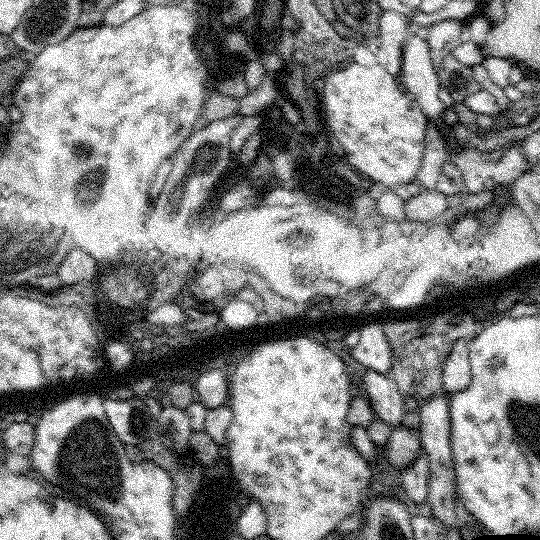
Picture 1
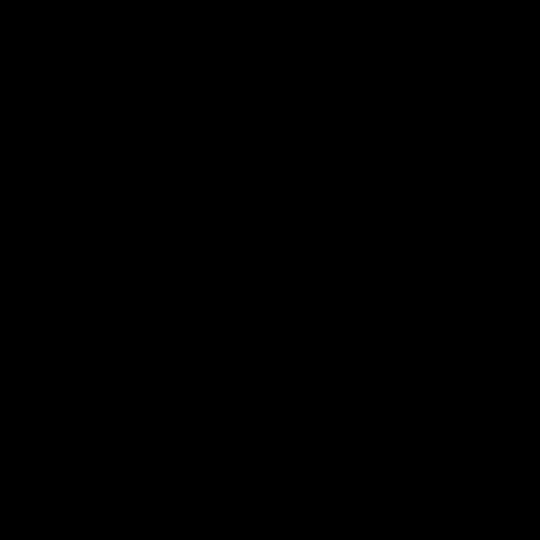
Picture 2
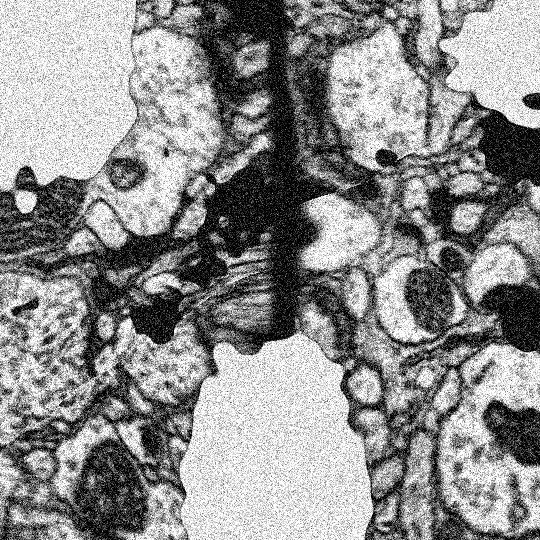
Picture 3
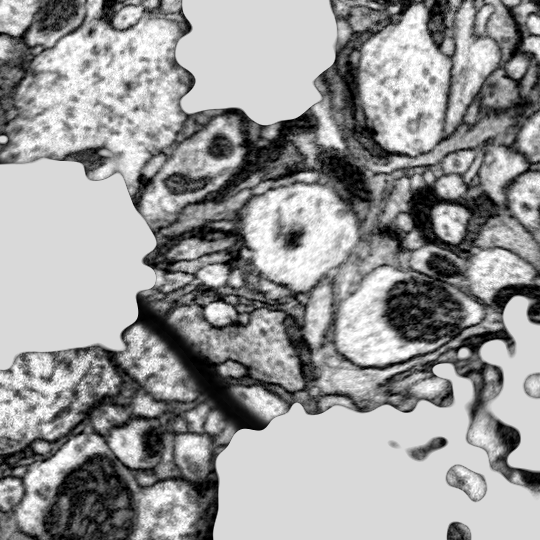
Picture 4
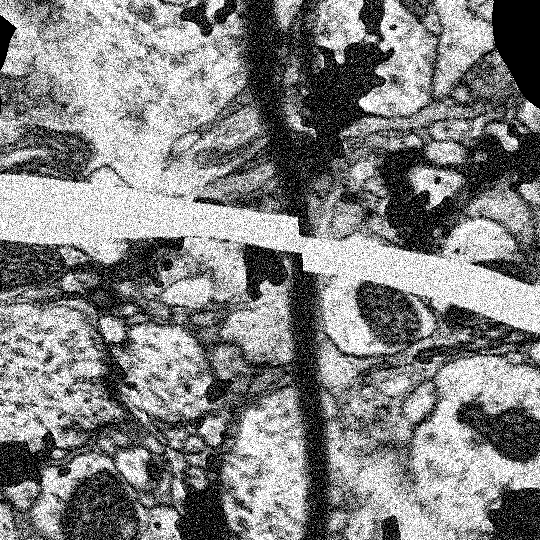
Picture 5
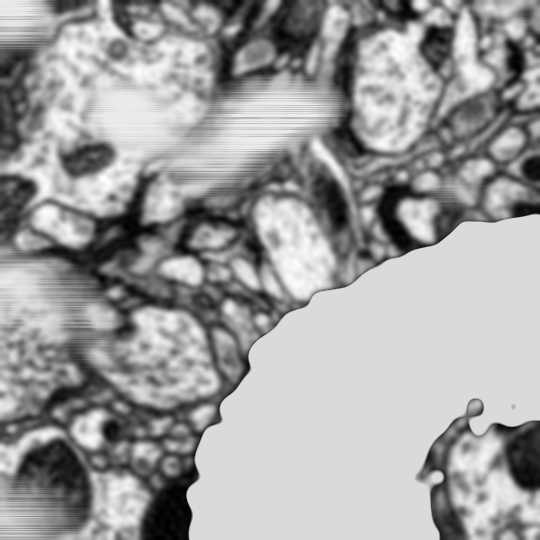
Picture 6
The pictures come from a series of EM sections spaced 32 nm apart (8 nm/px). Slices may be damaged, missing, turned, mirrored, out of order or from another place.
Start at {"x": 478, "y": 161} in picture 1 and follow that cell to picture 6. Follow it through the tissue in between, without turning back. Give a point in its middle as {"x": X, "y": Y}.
{"x": 474, "y": 172}

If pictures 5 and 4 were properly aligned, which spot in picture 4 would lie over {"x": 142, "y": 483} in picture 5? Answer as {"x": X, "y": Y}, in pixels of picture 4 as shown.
{"x": 139, "y": 458}

